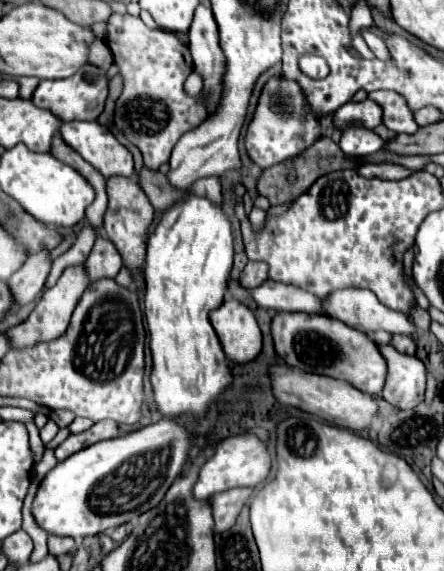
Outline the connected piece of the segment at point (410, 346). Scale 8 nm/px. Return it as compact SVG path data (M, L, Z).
M394 335L390 345L400 351L400 353L406 353L406 355L414 355L416 353L416 343L410 339L410 337L404 337L404 335Z

